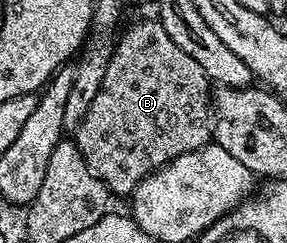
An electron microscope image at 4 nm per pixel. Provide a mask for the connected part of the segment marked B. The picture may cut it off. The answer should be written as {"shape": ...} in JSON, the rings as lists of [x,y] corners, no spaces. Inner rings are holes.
{"shape":[[[158,19],[139,21],[114,42],[104,82],[93,99],[73,140],[85,163],[106,183],[108,190],[126,198],[135,192],[141,181],[167,162],[187,152],[197,151],[213,137],[213,85],[197,59],[185,55]]]}

